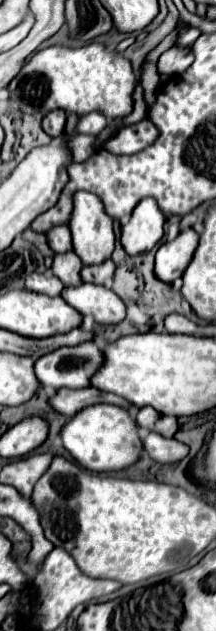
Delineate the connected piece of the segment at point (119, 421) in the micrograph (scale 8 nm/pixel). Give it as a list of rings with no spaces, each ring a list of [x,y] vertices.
[[[95,404],[73,416],[61,430],[63,446],[69,454],[91,472],[115,472],[135,464],[141,458],[143,442],[137,432],[137,422],[125,408],[111,404]]]

